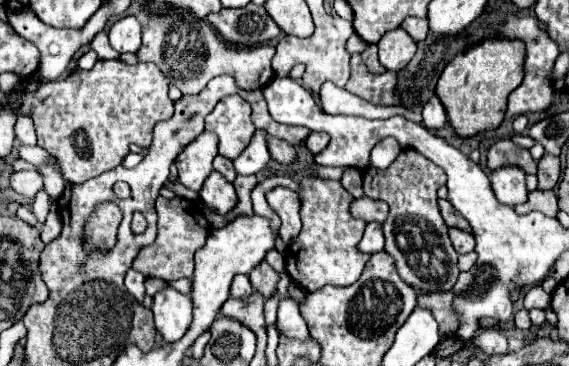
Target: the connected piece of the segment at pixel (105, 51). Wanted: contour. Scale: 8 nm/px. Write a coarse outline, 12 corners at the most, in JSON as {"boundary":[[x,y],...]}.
{"boundary":[[104,30],[92,38],[90,50],[104,58],[120,58]]}

